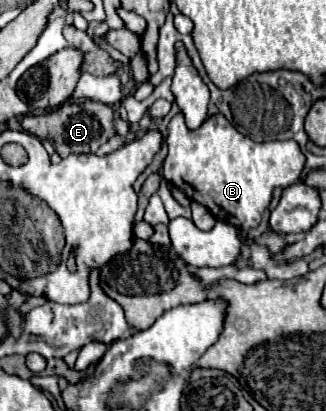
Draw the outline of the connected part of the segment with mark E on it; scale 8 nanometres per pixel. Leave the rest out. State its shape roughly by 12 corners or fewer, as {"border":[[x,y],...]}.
{"border":[[100,101],[26,115],[22,129],[60,157],[96,153],[114,133]]}

